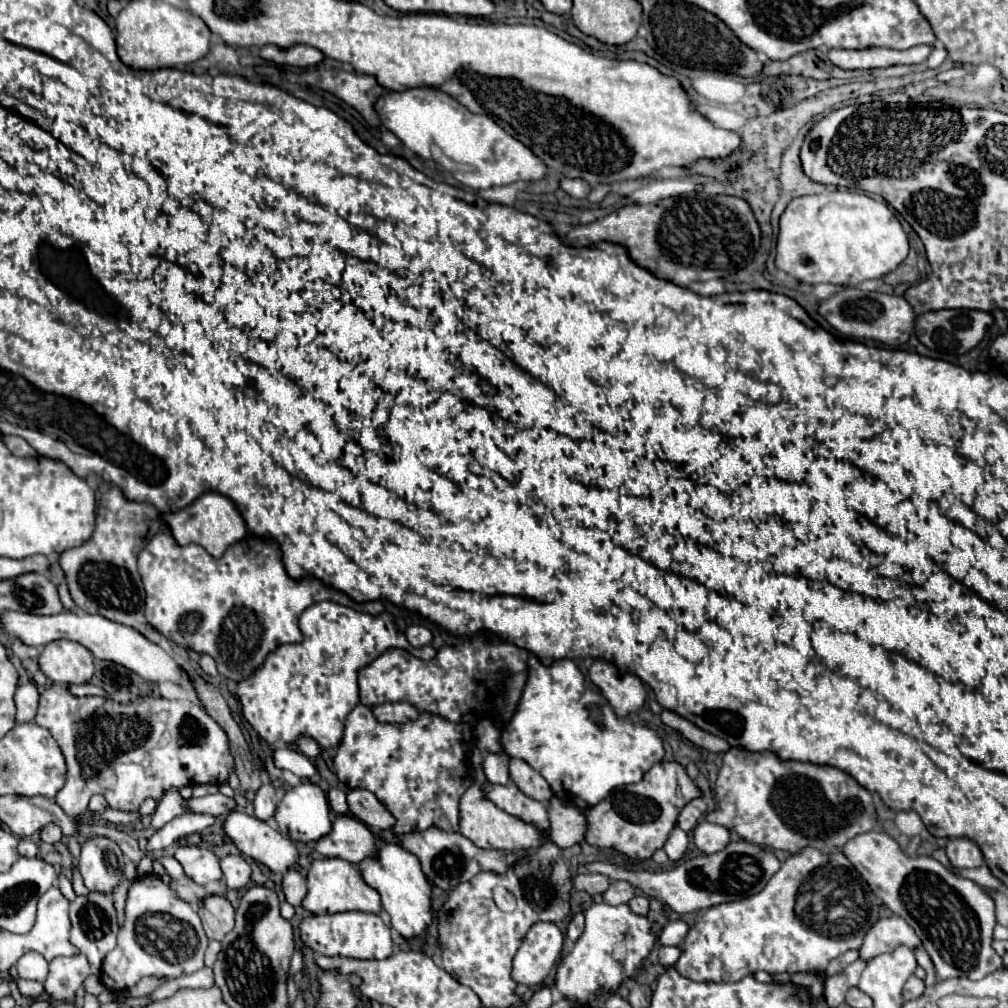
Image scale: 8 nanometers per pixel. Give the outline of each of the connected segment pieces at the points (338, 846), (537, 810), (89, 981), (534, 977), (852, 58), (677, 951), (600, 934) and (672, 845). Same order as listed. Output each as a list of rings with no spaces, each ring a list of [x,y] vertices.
[[[349,814],[335,816],[333,830],[317,842],[317,852],[329,858],[343,858],[359,866],[365,858],[377,858],[379,846],[373,832]]]
[[[487,782],[483,786],[483,792],[485,792],[487,800],[495,802],[501,810],[505,810],[505,812],[509,812],[525,822],[533,822],[543,832],[549,830],[547,810],[545,810],[543,802],[537,802],[537,800],[525,796],[513,782],[507,786]]]
[[[93,974],[93,976],[87,976],[87,978],[85,978],[85,982],[83,982],[83,990],[85,990],[87,994],[97,996],[97,994],[101,994],[101,992],[105,990],[105,986],[103,986],[101,978]]]
[[[537,922],[525,934],[515,958],[513,980],[523,986],[539,986],[555,968],[561,956],[563,934],[553,922]]]
[[[913,46],[909,50],[829,50],[829,60],[843,70],[871,70],[871,68],[889,68],[897,64],[921,64],[927,60],[929,46]]]
[[[661,946],[659,948],[659,962],[665,968],[673,966],[679,960],[679,956],[681,956],[681,948],[677,948],[677,946]]]
[[[605,902],[591,904],[585,912],[585,930],[575,942],[573,950],[557,964],[555,988],[577,1004],[585,1004],[595,998],[603,988],[615,992],[625,980],[641,972],[643,960],[653,950],[659,936],[659,928],[647,916],[633,914],[627,904],[609,906]]]
[[[679,826],[673,828],[673,832],[669,834],[663,850],[667,852],[669,860],[679,860],[683,856],[683,852],[687,850],[687,844],[689,844],[689,836],[687,832],[683,832]]]

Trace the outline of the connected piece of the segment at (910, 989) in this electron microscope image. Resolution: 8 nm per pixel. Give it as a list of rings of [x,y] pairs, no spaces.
[[[911,976],[903,986],[903,1000],[915,1000],[923,994],[923,990],[925,990],[923,980],[919,980],[917,976]]]

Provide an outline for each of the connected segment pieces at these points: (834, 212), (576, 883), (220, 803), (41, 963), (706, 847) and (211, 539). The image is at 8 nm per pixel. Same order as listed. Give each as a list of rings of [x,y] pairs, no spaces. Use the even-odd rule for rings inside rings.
[[[835,190],[829,196],[801,196],[789,202],[785,208],[781,222],[781,230],[777,236],[777,258],[775,266],[803,284],[843,284],[843,286],[857,286],[863,280],[883,278],[893,272],[909,254],[909,240],[903,232],[899,220],[895,218],[893,210],[889,210],[883,202],[877,202],[869,196],[857,192],[843,192]]]
[[[577,874],[573,878],[573,890],[577,892],[589,892],[591,896],[603,894],[609,886],[609,878],[601,874]]]
[[[209,794],[203,798],[189,798],[187,800],[187,812],[191,814],[211,814],[211,816],[227,816],[235,806],[233,798],[227,798],[223,794]]]
[[[29,952],[29,954],[19,958],[17,970],[19,970],[19,978],[37,980],[43,984],[47,980],[47,974],[49,974],[49,962],[41,954]]]
[[[701,822],[697,824],[697,828],[693,830],[693,844],[695,848],[699,848],[705,854],[715,854],[719,850],[723,850],[729,844],[729,830],[711,822]]]
[[[207,492],[207,494],[199,496],[191,506],[187,506],[175,514],[167,514],[165,520],[167,520],[169,530],[171,530],[173,538],[177,540],[177,544],[181,544],[181,546],[199,544],[213,558],[221,558],[229,546],[243,540],[247,534],[245,522],[241,518],[239,510],[235,508],[235,504],[227,496],[217,494],[217,492]]]

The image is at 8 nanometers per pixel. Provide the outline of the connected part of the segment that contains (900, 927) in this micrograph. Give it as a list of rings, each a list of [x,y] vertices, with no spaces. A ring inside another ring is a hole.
[[[899,916],[879,918],[865,934],[863,944],[859,948],[861,960],[871,960],[879,954],[893,952],[897,946],[909,946],[917,948],[921,946],[921,940],[913,932],[913,928]]]

